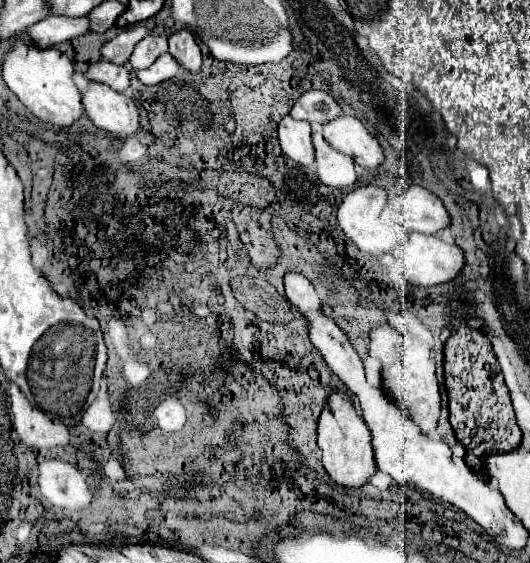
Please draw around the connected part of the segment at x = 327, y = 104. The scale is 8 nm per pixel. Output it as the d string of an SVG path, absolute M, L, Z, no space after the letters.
M310 90L310 92L304 92L292 106L290 110L290 116L292 118L298 118L298 120L306 120L310 122L312 126L318 126L318 124L324 124L324 122L330 122L334 120L336 116L340 116L342 110L340 106L336 104L336 100L322 92L322 90Z

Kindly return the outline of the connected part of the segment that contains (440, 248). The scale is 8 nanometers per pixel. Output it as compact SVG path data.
M410 234L396 250L396 258L402 264L402 276L406 282L416 284L416 286L436 286L450 282L452 278L458 276L458 272L464 266L464 254L456 244L448 244L436 236L428 234Z

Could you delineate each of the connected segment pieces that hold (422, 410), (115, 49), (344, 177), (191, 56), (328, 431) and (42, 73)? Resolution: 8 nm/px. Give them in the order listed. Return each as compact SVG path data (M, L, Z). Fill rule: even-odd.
M378 324L370 330L370 354L382 362L382 384L394 402L408 410L410 418L422 428L432 432L440 414L440 388L436 380L436 366L430 356L430 346L418 338L400 334L388 324Z
M140 24L128 26L122 34L118 34L114 40L110 40L102 46L102 58L110 60L114 64L126 64L134 52L136 44L142 38L146 38L148 34L152 34L152 30L146 26L140 26Z
M314 132L312 142L316 148L316 162L318 162L318 178L332 188L346 188L356 182L354 162L350 156L334 150L322 134Z
M180 28L178 32L168 36L170 42L170 54L174 58L178 58L178 62L188 68L192 74L200 70L202 64L202 54L200 54L200 46L196 44L194 34L188 28Z
M334 388L332 394L326 398L324 410L318 418L318 448L322 454L322 466L330 474L330 478L346 488L362 486L368 476L376 470L374 454L372 454L372 436L370 428L366 426L364 418L356 412L352 398L340 390Z
M12 38L14 44L6 52L2 62L2 78L6 86L18 96L18 100L40 120L50 122L52 126L70 126L84 114L80 104L80 92L72 82L72 62L56 48L36 48L26 44L22 38Z

